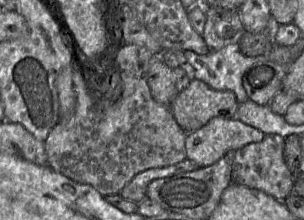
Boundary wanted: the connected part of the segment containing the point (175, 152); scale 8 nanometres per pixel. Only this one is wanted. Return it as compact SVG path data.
M125 44L125 46L114 55L107 63L97 65L84 70L83 77L74 71L73 86L76 93L76 106L70 119L60 119L51 130L45 140L45 151L48 159L48 166L56 172L70 178L71 180L91 185L103 196L111 194L120 194L122 189L129 183L135 175L152 168L162 168L177 164L186 159L185 140L187 133L179 126L175 120L170 106L163 105L154 100L148 85L148 73L151 62L160 56L154 55L148 49L135 44Z

